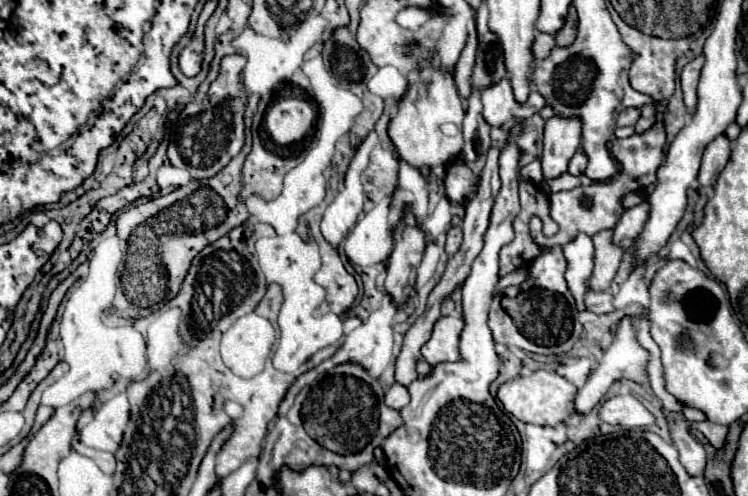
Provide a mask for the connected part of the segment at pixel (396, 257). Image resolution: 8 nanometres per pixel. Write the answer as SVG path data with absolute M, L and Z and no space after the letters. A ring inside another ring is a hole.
M404 226L400 240L394 244L394 250L388 258L388 276L386 292L394 298L396 304L404 304L416 282L416 268L422 260L426 248L426 232L422 226Z

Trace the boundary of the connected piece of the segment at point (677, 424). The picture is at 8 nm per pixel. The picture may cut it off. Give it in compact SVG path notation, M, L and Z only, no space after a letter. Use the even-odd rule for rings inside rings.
M674 420L668 426L670 426L672 442L680 452L680 462L684 464L688 474L692 474L692 476L702 474L704 466L706 466L706 452L704 452L704 446L688 432L690 422Z

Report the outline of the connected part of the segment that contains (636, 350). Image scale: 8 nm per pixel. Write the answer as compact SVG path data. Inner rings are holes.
M632 316L620 318L618 326L616 326L614 332L612 332L612 342L610 342L610 346L604 350L604 356L602 356L598 368L588 376L586 384L584 384L582 388L578 388L578 392L576 392L576 400L574 400L574 402L576 402L576 410L578 410L580 414L590 412L590 410L602 400L602 396L606 394L606 390L612 386L614 380L628 378L628 380L632 380L632 382L644 386L644 388L650 388L650 378L648 378L650 352L638 344L638 332L636 332L636 326L634 326L634 324L636 324L636 320L634 320Z

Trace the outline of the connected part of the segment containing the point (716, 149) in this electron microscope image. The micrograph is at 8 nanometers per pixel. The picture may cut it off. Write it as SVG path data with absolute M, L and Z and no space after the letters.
M720 134L704 150L702 166L700 166L700 174L698 174L698 184L700 186L714 186L718 174L722 172L724 164L728 162L728 156L730 156L730 140L726 138L726 134Z

